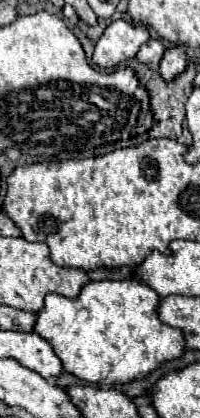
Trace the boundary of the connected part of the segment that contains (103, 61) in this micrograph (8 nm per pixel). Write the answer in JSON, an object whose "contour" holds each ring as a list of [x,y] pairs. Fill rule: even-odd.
{"contour":[[[127,20],[111,22],[103,36],[95,44],[93,62],[101,68],[117,66],[129,58],[135,58],[139,48],[149,40],[149,30],[143,24],[131,24]]]}

